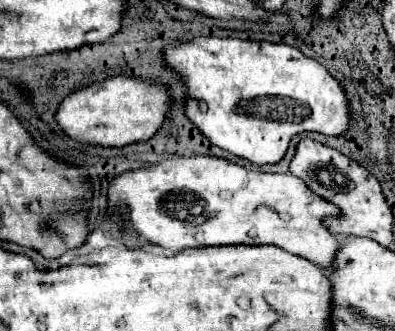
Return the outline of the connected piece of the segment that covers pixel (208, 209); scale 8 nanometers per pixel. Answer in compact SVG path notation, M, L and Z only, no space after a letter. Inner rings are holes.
M215 155L169 157L135 171L125 171L109 181L107 219L119 209L119 203L125 203L127 217L139 237L171 251L209 245L275 245L293 255L305 257L315 265L331 267L335 251L339 249L337 239L323 227L325 217L339 213L337 207L311 193L301 179L291 173L247 171L237 163Z

